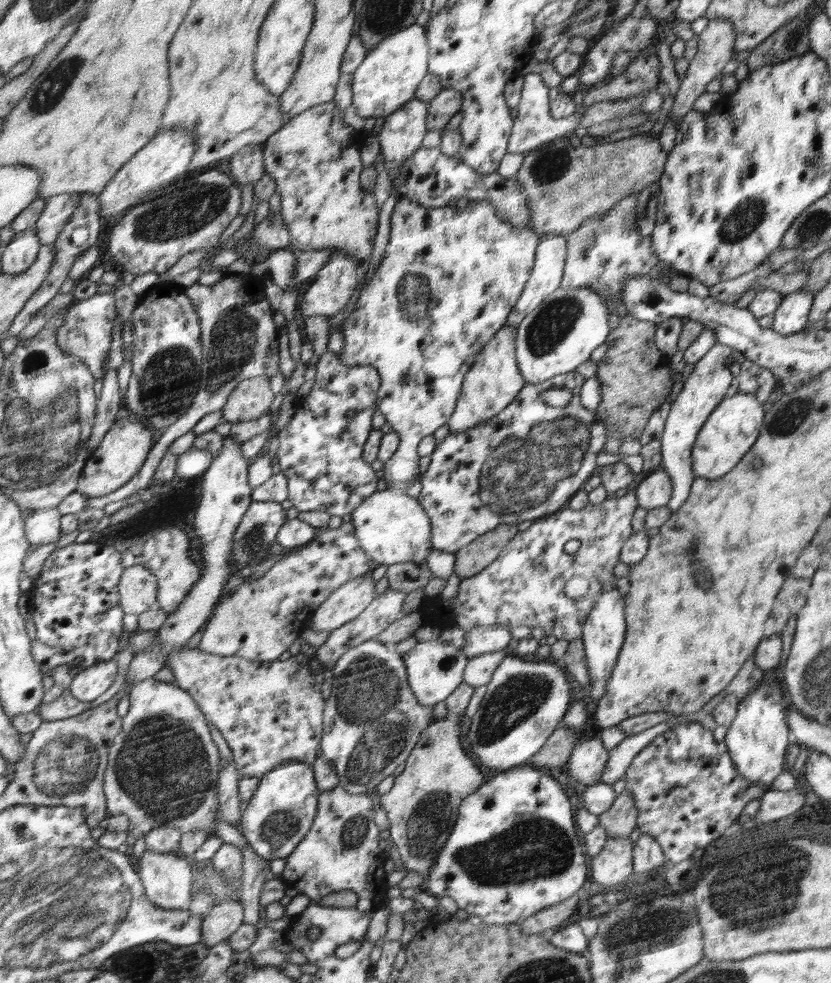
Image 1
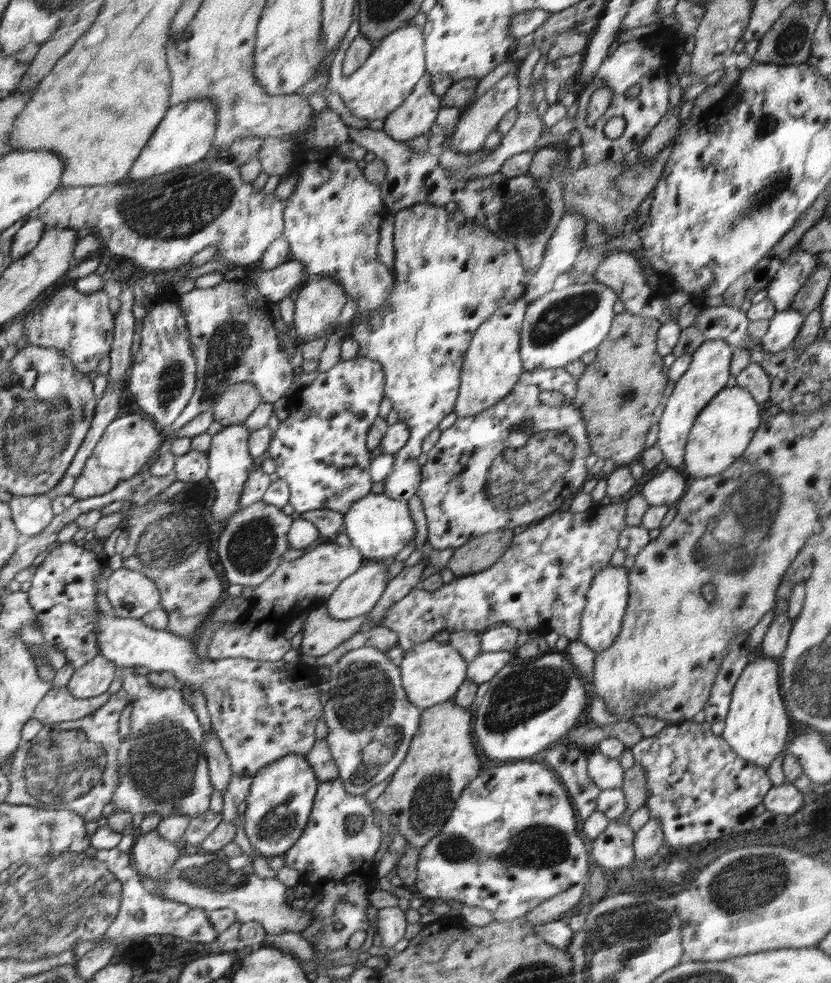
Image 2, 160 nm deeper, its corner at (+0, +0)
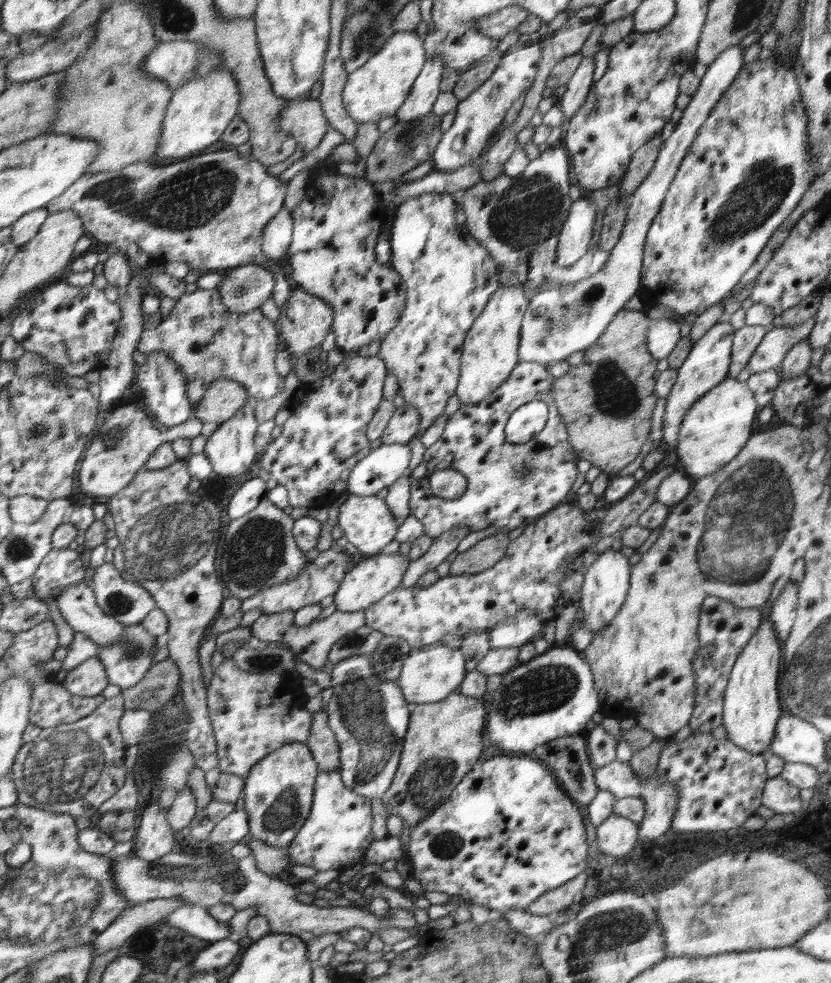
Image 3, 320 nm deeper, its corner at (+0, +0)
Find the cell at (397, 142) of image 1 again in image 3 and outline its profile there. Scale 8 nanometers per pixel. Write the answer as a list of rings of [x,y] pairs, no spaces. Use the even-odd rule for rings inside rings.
[[[434,54],[432,58],[428,58],[428,62],[424,64],[423,73],[420,74],[411,90],[411,95],[396,114],[396,124],[400,124],[400,122],[412,124],[418,118],[432,113],[432,109],[441,94],[442,71],[444,71],[444,62],[442,62],[440,54]]]

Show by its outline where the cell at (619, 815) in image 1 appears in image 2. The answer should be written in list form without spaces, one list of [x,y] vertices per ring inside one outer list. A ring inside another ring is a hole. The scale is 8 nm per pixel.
[[[634,763],[634,766],[624,772],[624,781],[621,791],[625,796],[626,810],[624,814],[617,818],[618,823],[628,824],[629,818],[636,811],[645,806],[647,799],[647,774],[639,763]]]

